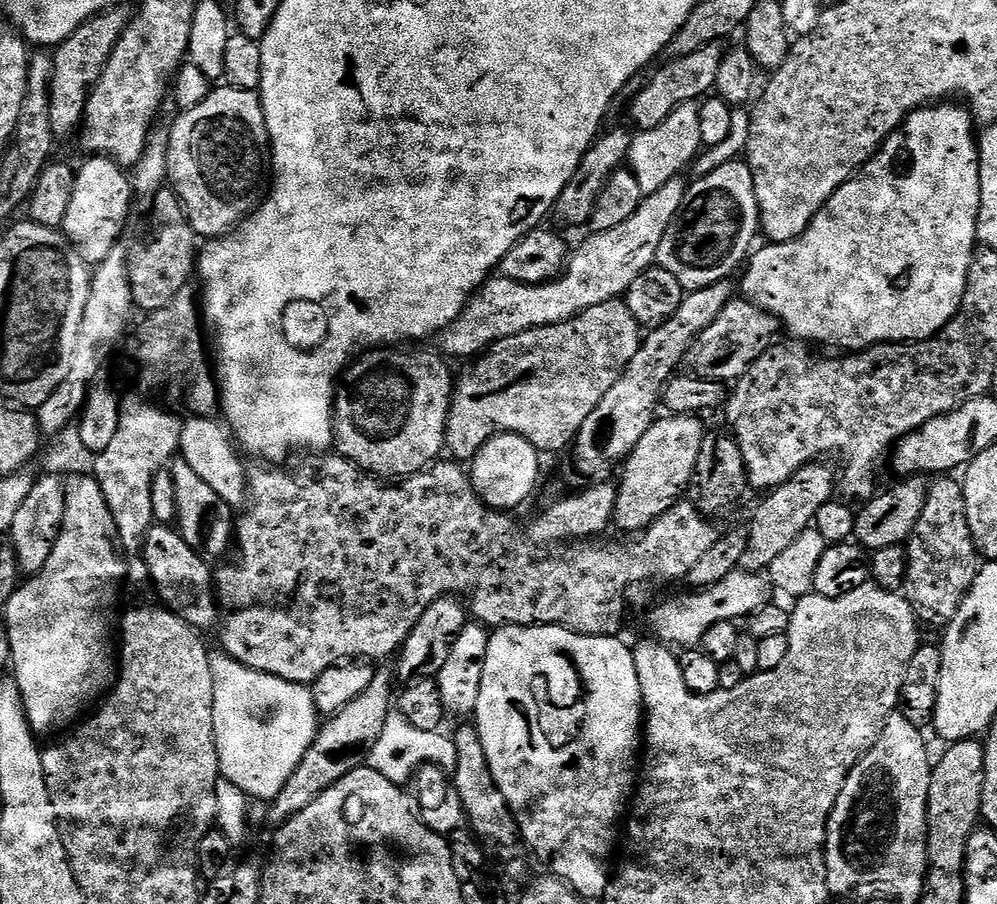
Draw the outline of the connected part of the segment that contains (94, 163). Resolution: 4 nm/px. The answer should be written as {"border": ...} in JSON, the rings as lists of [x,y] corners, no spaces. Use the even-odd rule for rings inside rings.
{"border":[[[92,154],[87,159],[81,168],[75,169],[74,195],[70,197],[62,231],[84,263],[95,266],[116,246],[116,238],[132,212],[134,189],[129,173],[109,156]]]}

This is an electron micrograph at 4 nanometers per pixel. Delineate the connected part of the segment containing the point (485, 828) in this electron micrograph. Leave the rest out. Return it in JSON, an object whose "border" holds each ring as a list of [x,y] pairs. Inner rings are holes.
{"border":[[[464,722],[460,729],[454,733],[454,741],[457,748],[457,766],[451,775],[452,785],[458,790],[458,798],[462,798],[464,818],[467,827],[477,837],[489,840],[500,848],[512,848],[518,844],[518,829],[516,817],[508,809],[506,798],[502,798],[502,790],[494,782],[490,774],[490,766],[486,762],[486,752],[482,750],[480,735],[471,723]]]}

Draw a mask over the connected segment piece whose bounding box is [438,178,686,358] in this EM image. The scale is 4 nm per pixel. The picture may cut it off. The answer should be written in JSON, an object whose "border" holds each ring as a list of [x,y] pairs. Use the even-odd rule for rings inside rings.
{"border":[[[677,178],[666,182],[662,190],[644,196],[626,222],[610,230],[591,233],[587,237],[589,240],[569,255],[566,267],[556,279],[546,284],[519,284],[513,280],[492,278],[481,284],[460,311],[460,316],[439,333],[439,351],[448,358],[476,358],[497,340],[505,340],[531,328],[557,324],[585,312],[590,306],[623,297],[630,282],[656,264],[658,246],[666,234],[666,226],[670,226],[674,214],[678,214],[682,206],[686,191],[682,180]]]}

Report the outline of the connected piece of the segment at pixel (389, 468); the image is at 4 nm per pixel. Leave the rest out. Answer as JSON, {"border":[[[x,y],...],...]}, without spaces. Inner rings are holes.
{"border":[[[379,348],[365,351],[360,357],[357,357],[352,364],[345,369],[341,376],[337,389],[336,397],[333,400],[333,445],[337,455],[344,459],[351,460],[361,471],[372,476],[377,476],[382,480],[401,480],[414,473],[420,472],[428,465],[435,463],[443,453],[445,422],[448,420],[449,406],[452,401],[454,391],[454,379],[447,366],[448,363],[439,353],[432,352],[400,352],[404,350],[395,350],[392,348]]]}

